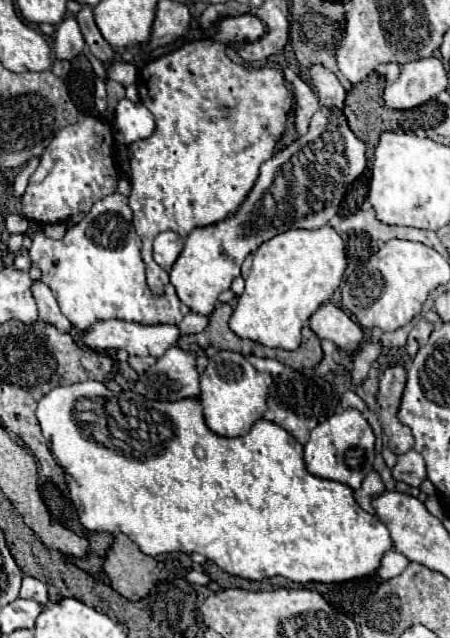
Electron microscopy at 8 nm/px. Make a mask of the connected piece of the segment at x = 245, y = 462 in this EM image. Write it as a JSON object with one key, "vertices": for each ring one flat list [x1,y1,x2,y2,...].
{"vertices":[[82,381,82,383,52,389,38,401,36,417,40,421,42,435,48,441,52,455,56,457,58,465,66,471,70,499,76,507,80,523,90,531,124,533,146,555,160,555,160,553,170,553,170,551,182,551,182,553,196,551,196,553,204,555,206,559,214,561,226,573,244,577,244,579,260,581,264,577,282,575,296,583,308,583,308,581,344,583,344,581,374,575,376,569,380,567,382,555,392,549,392,537,390,537,386,525,378,517,372,517,358,507,358,503,354,499,354,491,348,489,348,485,344,485,344,483,320,479,320,477,314,477,312,473,308,473,304,467,304,461,302,461,302,445,286,429,282,429,280,425,270,423,266,419,256,421,254,427,250,429,250,433,246,433,242,437,236,437,236,439,218,437,206,427,204,417,202,417,202,405,196,397,174,401,174,403,162,403,162,401,146,399,146,397,138,395,136,391,114,393,100,381]]}

